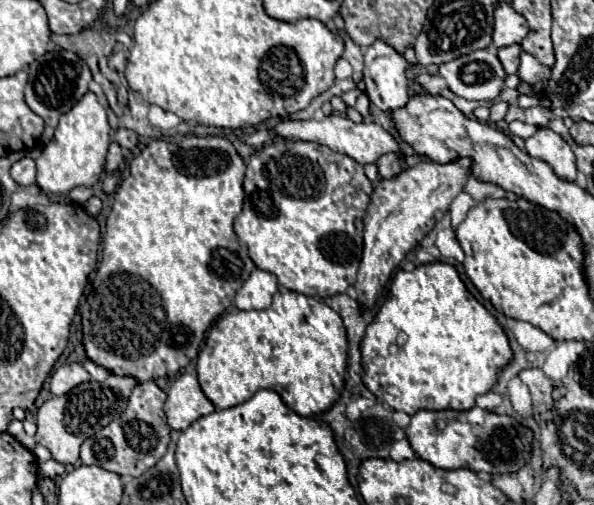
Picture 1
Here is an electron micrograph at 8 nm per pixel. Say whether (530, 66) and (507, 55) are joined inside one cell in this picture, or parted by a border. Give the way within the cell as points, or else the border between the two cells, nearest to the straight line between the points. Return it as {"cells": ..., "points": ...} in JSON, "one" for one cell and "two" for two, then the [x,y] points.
{"cells":"two","points":[[517,75],[518,67],[520,66],[520,55],[523,50]]}

